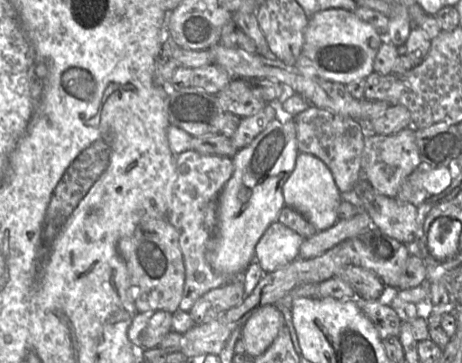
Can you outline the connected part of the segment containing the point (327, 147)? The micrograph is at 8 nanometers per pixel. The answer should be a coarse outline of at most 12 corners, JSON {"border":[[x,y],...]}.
{"border":[[315,106],[295,115],[299,152],[340,193],[361,178],[363,122]]}

